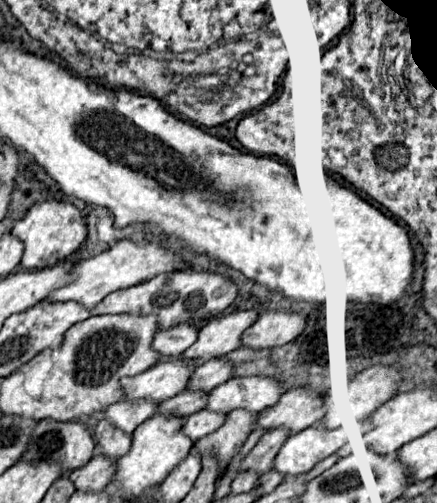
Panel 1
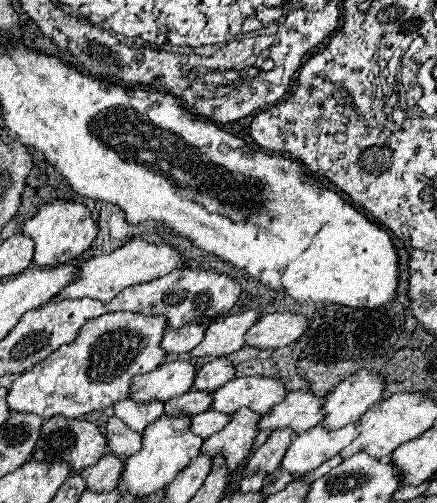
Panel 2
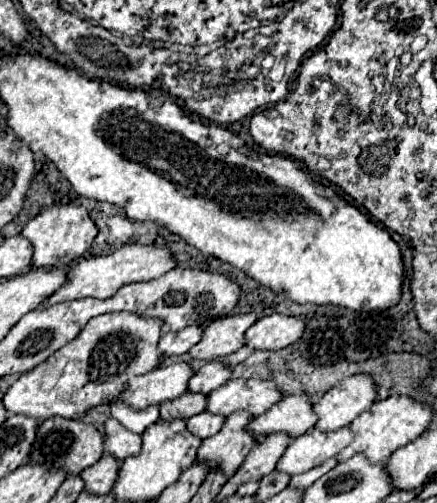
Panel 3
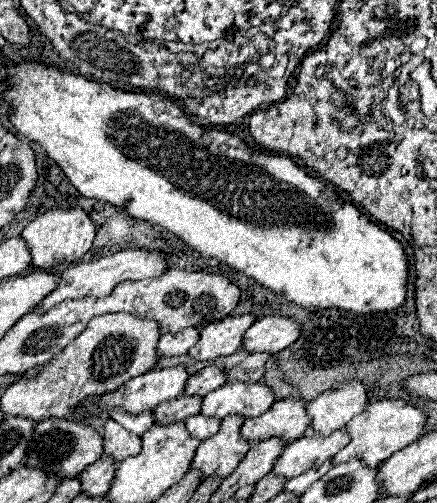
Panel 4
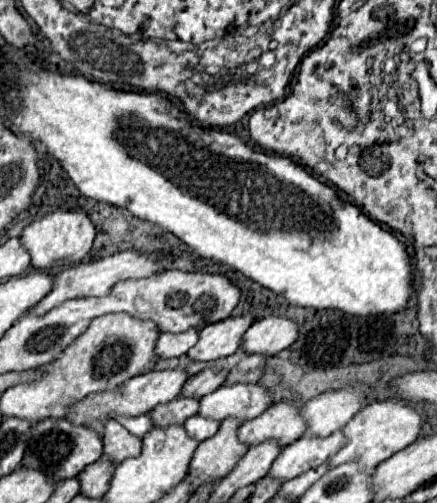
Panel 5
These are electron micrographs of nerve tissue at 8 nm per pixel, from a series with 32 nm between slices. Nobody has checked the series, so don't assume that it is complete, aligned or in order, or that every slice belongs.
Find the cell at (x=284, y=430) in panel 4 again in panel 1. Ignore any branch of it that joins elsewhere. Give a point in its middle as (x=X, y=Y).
(x=301, y=408)

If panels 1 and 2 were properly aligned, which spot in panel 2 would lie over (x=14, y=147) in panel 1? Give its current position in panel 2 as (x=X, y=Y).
(x=23, y=145)

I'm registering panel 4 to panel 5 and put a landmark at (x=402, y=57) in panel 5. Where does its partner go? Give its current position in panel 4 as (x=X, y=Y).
(x=402, y=57)

